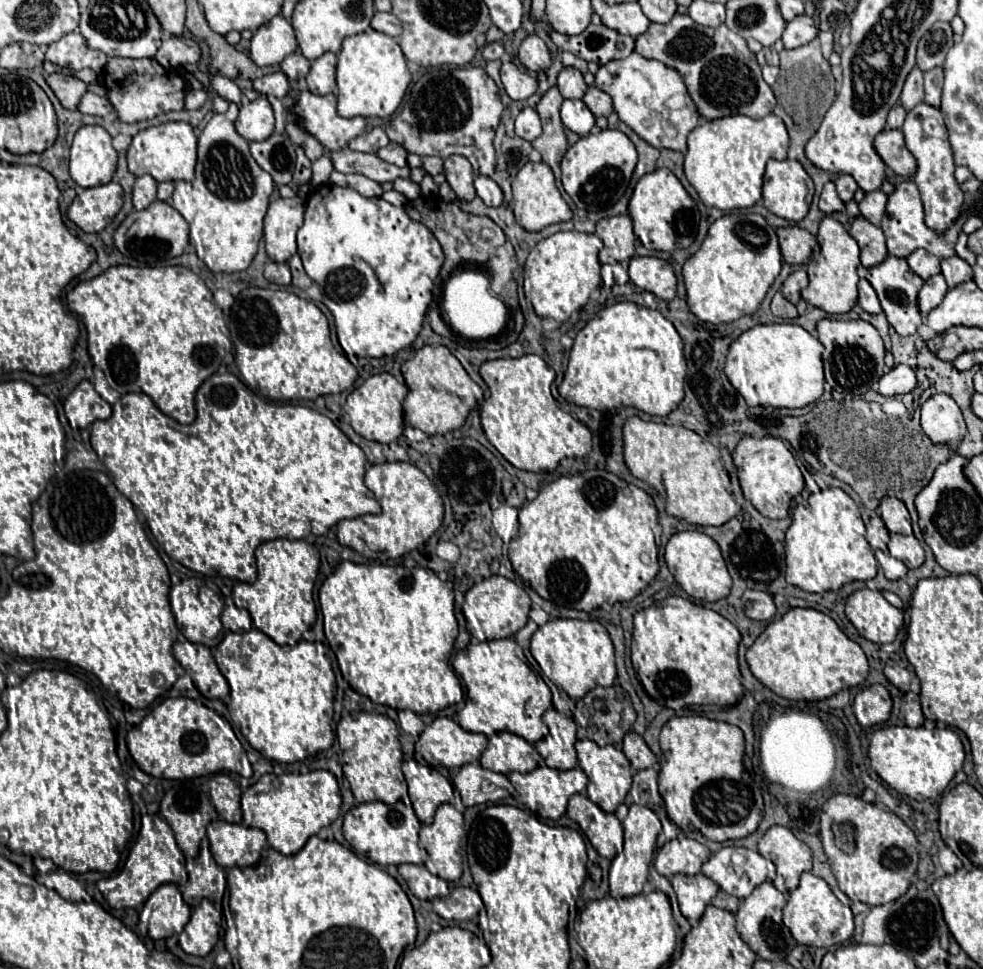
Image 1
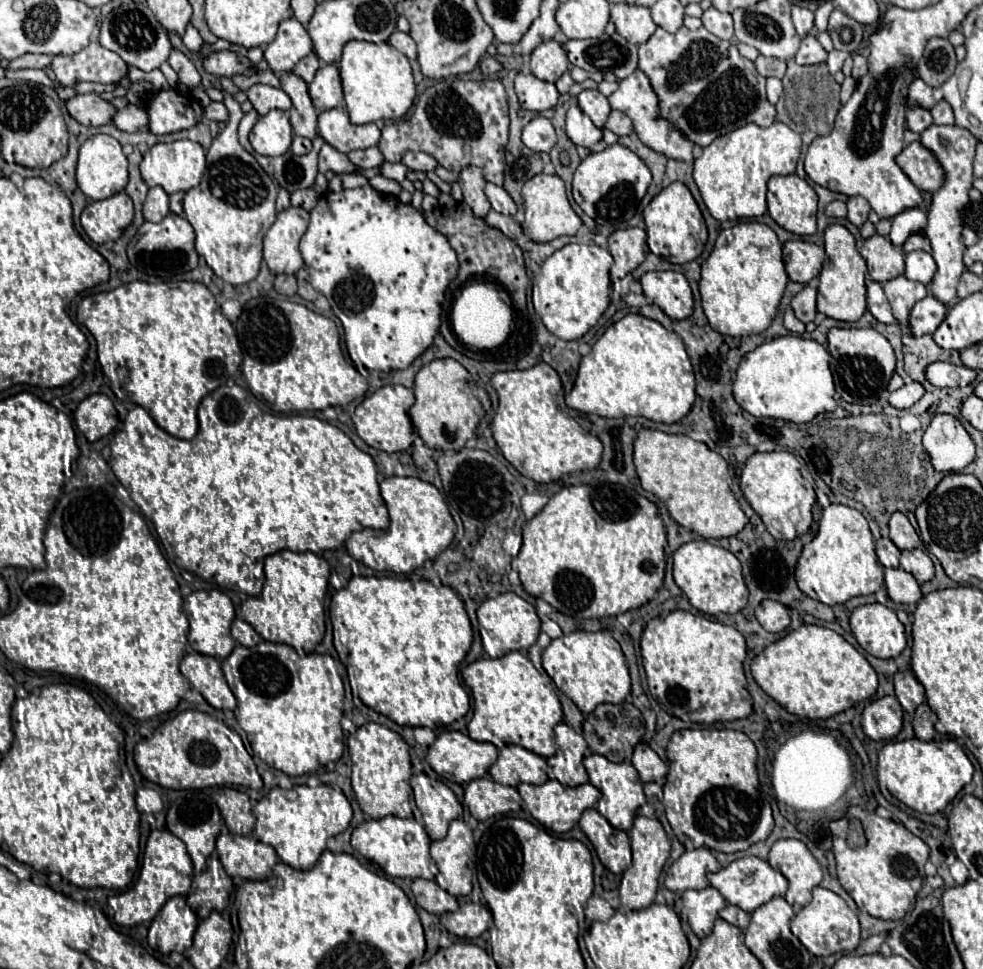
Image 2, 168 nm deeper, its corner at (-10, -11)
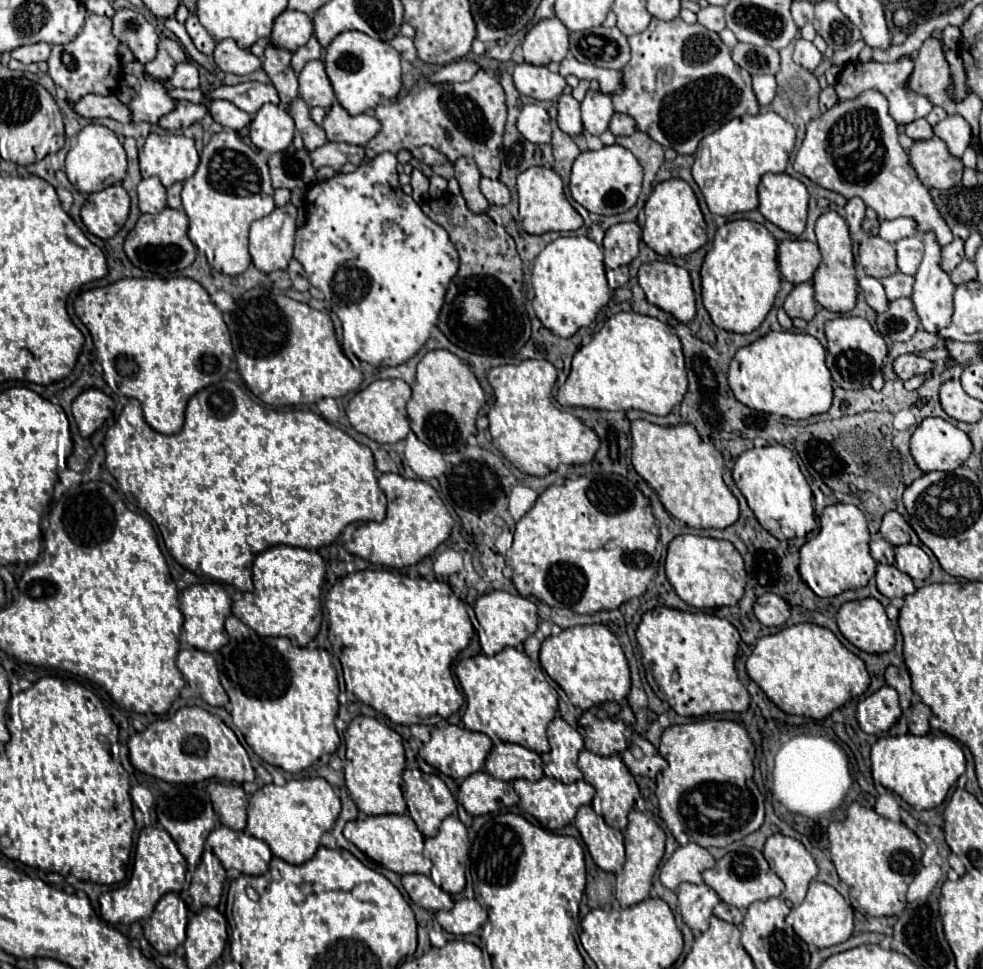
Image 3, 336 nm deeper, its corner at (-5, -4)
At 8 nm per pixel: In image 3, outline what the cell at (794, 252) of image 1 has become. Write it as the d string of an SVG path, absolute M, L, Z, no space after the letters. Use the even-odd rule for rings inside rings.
M786 239L778 249L778 269L782 277L794 285L812 281L814 271L820 265L820 251L816 243Z

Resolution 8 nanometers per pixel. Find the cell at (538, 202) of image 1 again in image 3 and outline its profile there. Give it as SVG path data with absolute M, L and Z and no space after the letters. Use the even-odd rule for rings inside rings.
M530 167L517 177L516 192L520 203L520 219L524 231L530 235L542 235L546 231L576 231L582 227L580 213L566 201L562 179L554 169Z

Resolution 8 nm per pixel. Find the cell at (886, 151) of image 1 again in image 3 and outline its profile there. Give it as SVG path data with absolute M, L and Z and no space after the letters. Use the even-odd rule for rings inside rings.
M938 137L916 141L910 149L910 161L926 187L952 189L962 181L962 159L954 157Z

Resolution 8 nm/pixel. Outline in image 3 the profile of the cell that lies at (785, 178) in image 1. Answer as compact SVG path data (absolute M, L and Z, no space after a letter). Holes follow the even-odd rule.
M766 173L758 185L760 213L786 233L802 235L806 225L808 191L786 173Z

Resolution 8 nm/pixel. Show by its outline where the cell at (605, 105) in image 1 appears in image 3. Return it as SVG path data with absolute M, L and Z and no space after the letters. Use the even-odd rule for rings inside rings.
M614 113L612 121L610 121L610 131L618 137L618 135L632 135L636 131L636 123L634 119L630 119L630 115L620 115Z

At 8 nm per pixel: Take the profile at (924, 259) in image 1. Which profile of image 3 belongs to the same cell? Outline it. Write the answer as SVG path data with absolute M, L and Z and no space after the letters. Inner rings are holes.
M904 237L896 243L896 257L898 257L898 269L906 275L914 275L918 271L918 265L924 255L922 237Z

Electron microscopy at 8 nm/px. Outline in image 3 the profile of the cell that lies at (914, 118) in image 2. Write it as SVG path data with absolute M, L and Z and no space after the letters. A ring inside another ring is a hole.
M918 119L918 123L910 123L904 127L904 133L914 141L928 141L934 137L932 127L926 123L926 119Z

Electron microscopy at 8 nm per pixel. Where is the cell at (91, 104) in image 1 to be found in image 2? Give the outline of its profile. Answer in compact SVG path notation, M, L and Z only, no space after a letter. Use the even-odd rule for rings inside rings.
M129 104L123 110L117 110L113 114L113 122L111 124L115 128L123 130L123 132L137 132L137 130L141 130L141 128L147 126L147 112L141 106Z

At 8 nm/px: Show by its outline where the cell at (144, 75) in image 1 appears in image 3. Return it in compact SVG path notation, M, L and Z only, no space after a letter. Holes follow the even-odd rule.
M178 101L178 107L164 115L158 125L164 127L164 129L170 129L170 131L176 131L176 129L184 129L184 127L190 127L192 123L200 121L204 115L208 113L206 105L194 105L190 101Z

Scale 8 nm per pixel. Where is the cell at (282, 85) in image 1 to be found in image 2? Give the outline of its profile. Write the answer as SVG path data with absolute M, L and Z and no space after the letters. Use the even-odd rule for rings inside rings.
M255 84L247 90L247 98L251 100L251 104L259 112L259 116L265 116L269 110L275 110L275 108L279 108L279 110L291 108L291 98L285 94L285 90L273 88L273 86Z

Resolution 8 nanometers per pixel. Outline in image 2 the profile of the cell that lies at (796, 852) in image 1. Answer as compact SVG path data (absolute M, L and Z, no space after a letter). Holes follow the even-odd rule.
M801 840L775 842L769 850L767 861L789 880L789 890L785 894L789 904L805 906L811 902L811 890L821 884L823 872L821 864Z

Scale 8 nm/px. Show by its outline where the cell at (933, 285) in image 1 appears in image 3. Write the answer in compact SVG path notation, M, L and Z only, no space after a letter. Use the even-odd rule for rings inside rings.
M896 299L884 313L878 313L876 325L878 331L892 341L908 341L918 329L918 315L914 315L910 299Z

